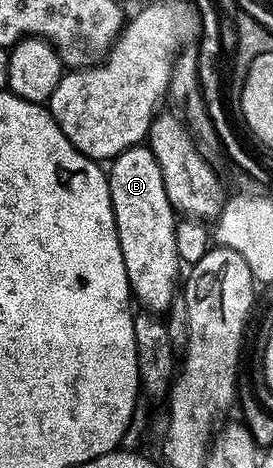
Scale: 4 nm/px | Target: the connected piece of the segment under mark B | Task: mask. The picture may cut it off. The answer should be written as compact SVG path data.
M147 145L132 146L129 150L123 150L117 158L111 159L107 176L108 187L112 193L112 207L116 217L116 231L122 248L122 260L126 264L126 276L131 297L135 301L137 298L144 305L141 307L145 311L163 315L171 307L173 298L177 297L178 283L182 278L182 270L180 274L182 263L178 256L178 244L176 243L178 215L166 196L158 160Z

